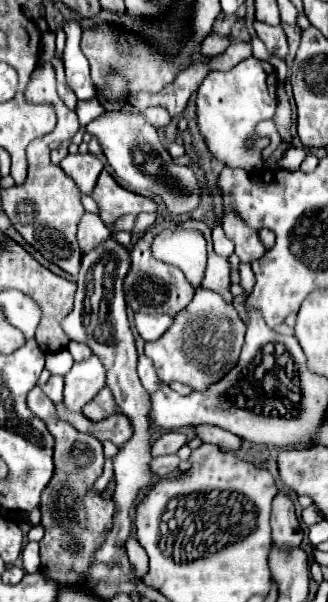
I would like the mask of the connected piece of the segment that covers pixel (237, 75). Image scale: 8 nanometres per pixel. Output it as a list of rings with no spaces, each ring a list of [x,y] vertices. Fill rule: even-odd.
[[[246,58],[228,72],[212,70],[196,92],[196,108],[200,132],[206,138],[210,152],[218,160],[230,168],[262,168],[262,150],[270,140],[256,134],[256,124],[272,118],[276,112],[276,72],[270,64],[256,58]],[[214,74],[224,74],[220,78],[224,84],[216,84]]]

